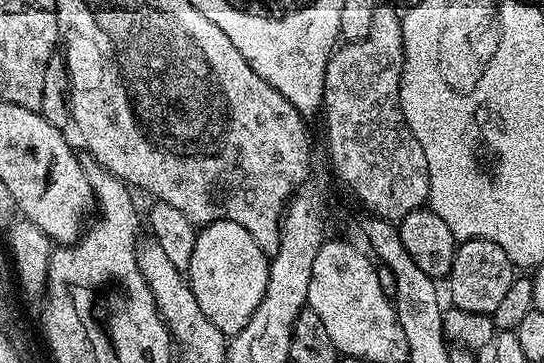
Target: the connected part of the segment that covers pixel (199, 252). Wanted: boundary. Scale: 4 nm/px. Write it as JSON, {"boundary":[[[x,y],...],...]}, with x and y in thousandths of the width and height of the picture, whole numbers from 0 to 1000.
{"boundary":[[[399,606],[386,612],[360,642],[355,672],[355,716],[347,716],[347,738],[340,747],[342,774],[351,791],[355,815],[362,815],[362,848],[377,860],[377,873],[392,904],[399,904],[412,926],[430,926],[458,893],[461,865],[480,837],[480,815],[487,815],[487,782],[494,771],[494,711],[480,694],[472,661],[443,628],[443,617],[428,617],[428,606]]]}

